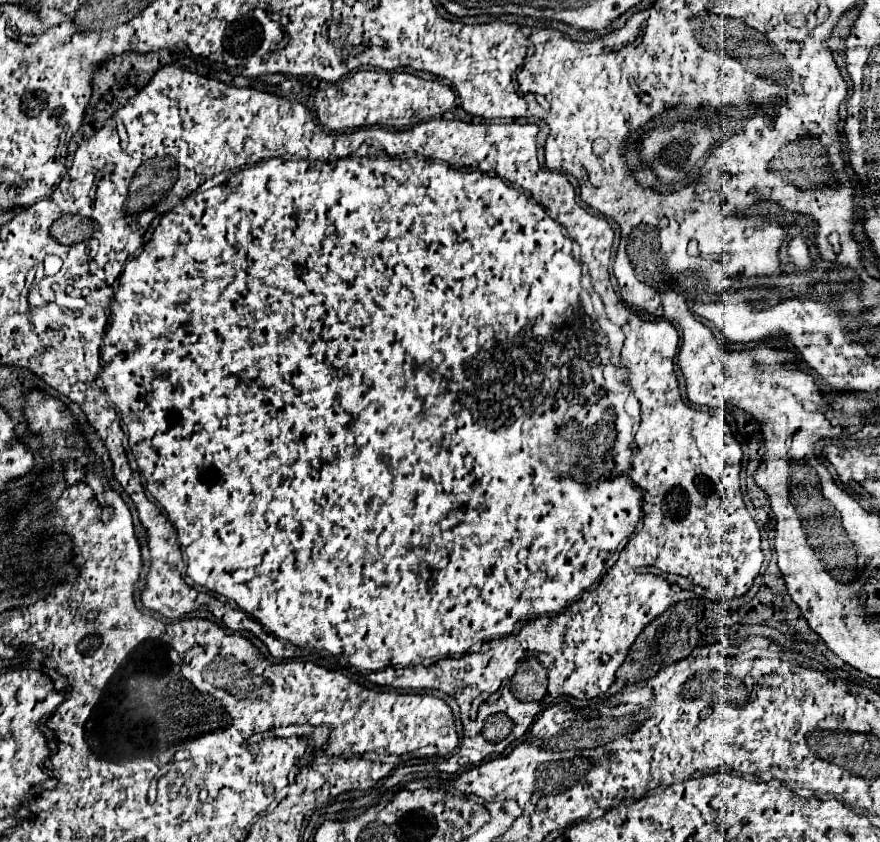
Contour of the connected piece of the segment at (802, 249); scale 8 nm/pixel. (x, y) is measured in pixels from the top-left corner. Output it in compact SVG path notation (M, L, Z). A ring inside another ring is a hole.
M802 235L794 237L794 239L790 241L790 245L788 245L788 251L790 251L792 262L797 268L800 270L809 270L812 267L812 263L809 255L809 247L806 247L804 243L806 243L806 241L804 241Z

